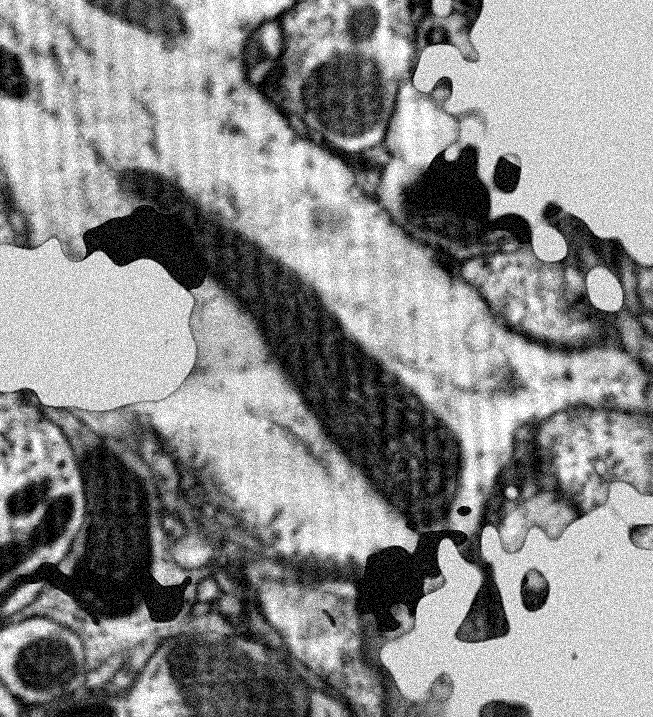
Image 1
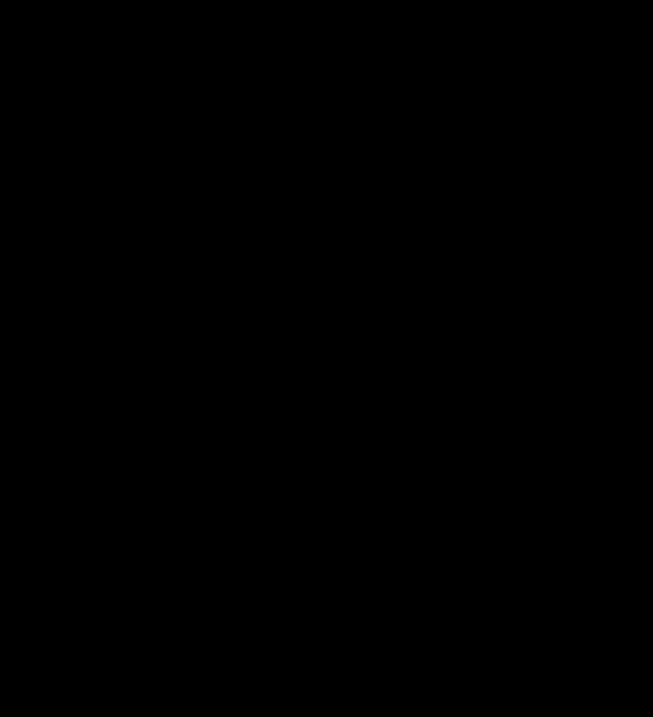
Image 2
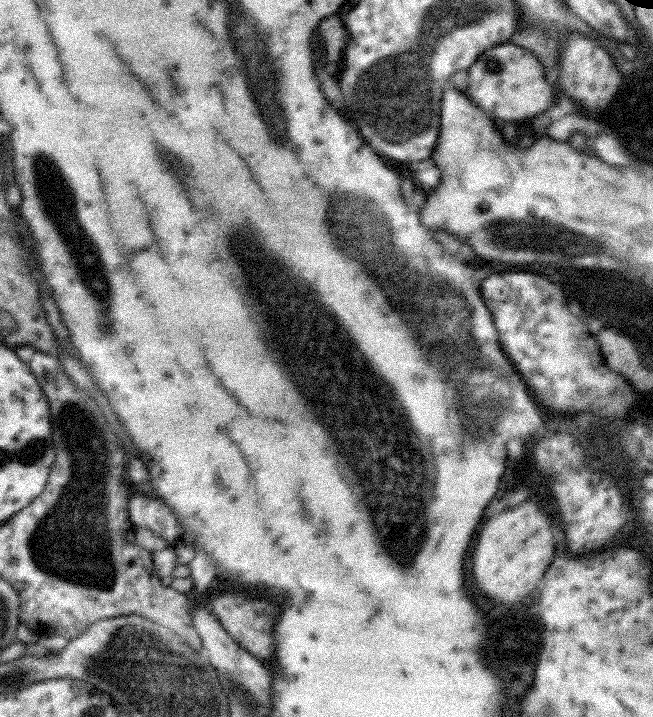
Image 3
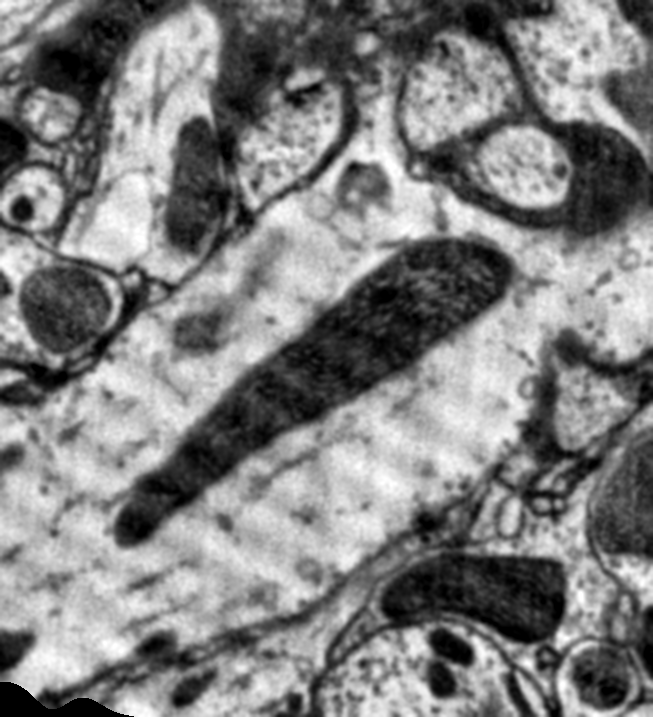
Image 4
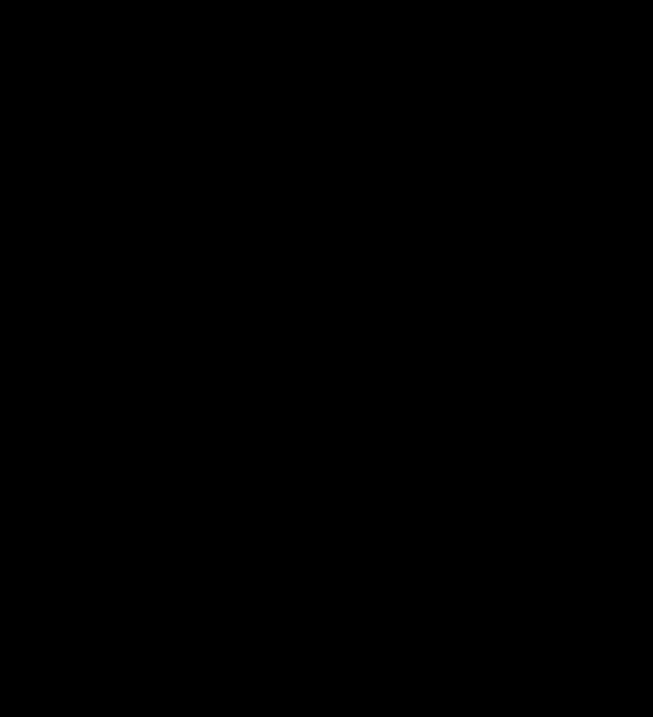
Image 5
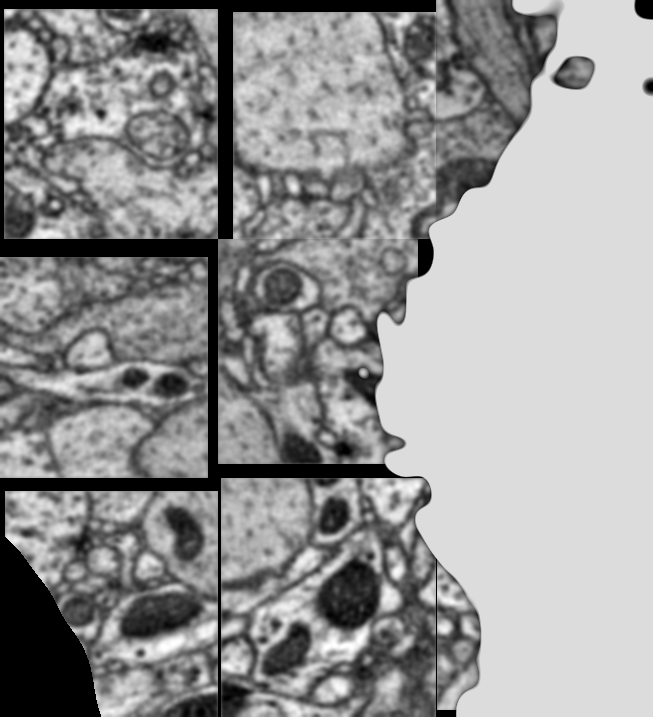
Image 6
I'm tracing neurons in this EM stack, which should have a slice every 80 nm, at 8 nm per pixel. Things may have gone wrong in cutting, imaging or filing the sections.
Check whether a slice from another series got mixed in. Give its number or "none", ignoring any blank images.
6

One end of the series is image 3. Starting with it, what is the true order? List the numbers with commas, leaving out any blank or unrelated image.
3, 4, 1

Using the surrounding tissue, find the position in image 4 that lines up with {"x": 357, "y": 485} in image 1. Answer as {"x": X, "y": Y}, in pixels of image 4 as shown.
{"x": 456, "y": 342}

